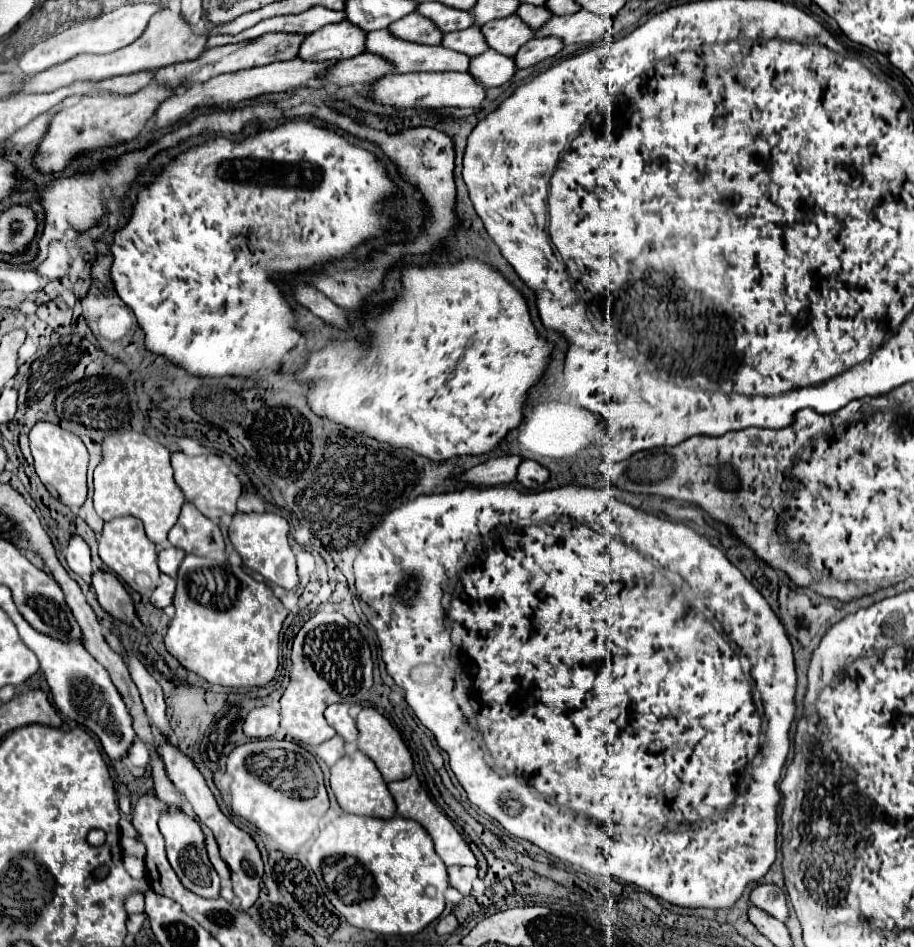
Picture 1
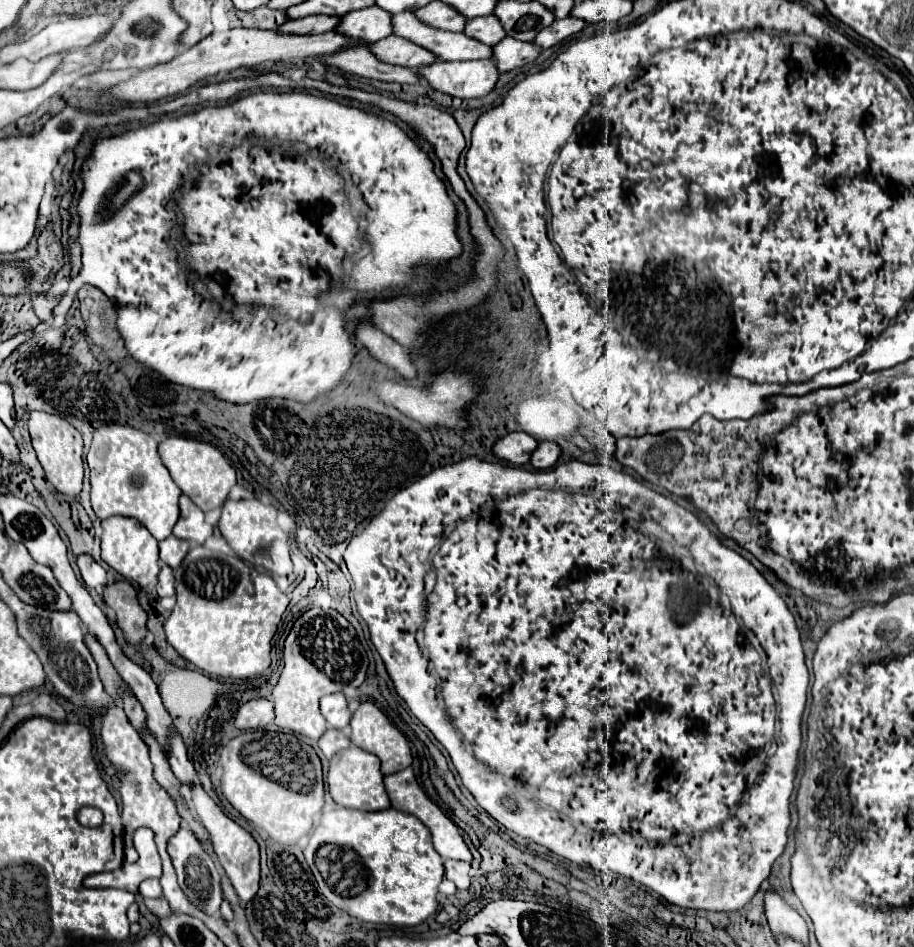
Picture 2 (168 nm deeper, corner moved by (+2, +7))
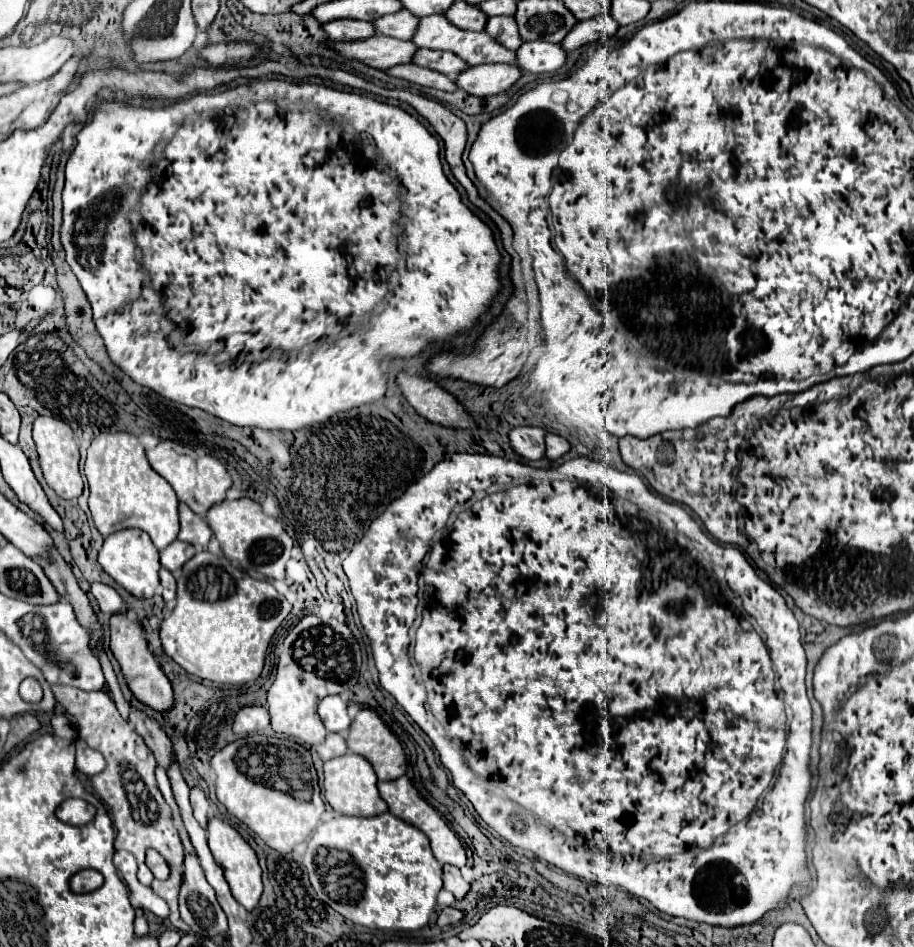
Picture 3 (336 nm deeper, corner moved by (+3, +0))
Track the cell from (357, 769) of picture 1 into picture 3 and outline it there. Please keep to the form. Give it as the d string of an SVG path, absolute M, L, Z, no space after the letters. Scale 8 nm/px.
M352 752L332 758L330 762L324 764L324 796L338 814L346 816L371 817L384 814L388 810L386 802L378 794L374 768L366 758Z

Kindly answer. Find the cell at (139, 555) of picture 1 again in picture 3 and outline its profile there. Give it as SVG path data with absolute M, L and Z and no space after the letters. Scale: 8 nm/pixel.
M120 530L110 534L104 540L104 546L98 554L98 562L108 576L114 578L124 590L136 598L152 598L159 588L160 557L156 546L150 542L150 536L142 530Z

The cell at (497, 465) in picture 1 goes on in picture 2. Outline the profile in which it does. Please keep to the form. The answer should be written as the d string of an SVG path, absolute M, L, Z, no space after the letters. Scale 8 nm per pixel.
M517 431L499 439L493 447L493 455L507 465L521 467L529 461L531 451L535 451L535 447L537 447L537 441L531 435Z

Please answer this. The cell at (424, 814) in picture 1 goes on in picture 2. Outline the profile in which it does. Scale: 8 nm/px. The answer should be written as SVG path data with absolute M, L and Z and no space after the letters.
M407 767L403 771L397 771L393 775L387 775L385 777L385 789L387 789L387 795L391 799L391 807L397 809L397 811L403 811L403 813L411 813L415 817L421 819L421 823L431 831L433 835L433 845L435 845L435 851L443 857L443 859L459 859L459 861L471 861L471 851L469 847L465 845L461 833L459 833L459 827L425 795L425 791L419 787L415 775L413 775L413 769Z

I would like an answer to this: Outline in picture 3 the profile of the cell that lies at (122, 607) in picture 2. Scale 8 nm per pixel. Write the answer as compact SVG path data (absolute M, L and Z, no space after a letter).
M124 612L122 614L114 614L110 618L110 650L114 654L114 658L118 660L122 674L126 678L128 688L132 690L132 694L146 706L150 706L156 712L168 712L174 706L174 694L172 694L172 686L170 680L164 676L162 668L158 666L158 662L154 660L152 652L148 650L148 644L142 636L142 628L138 622L132 622Z

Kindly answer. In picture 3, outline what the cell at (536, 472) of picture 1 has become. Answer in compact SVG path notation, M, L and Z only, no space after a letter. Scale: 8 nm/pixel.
M548 432L546 434L546 458L550 460L558 460L560 456L564 456L570 450L570 444L566 438Z

